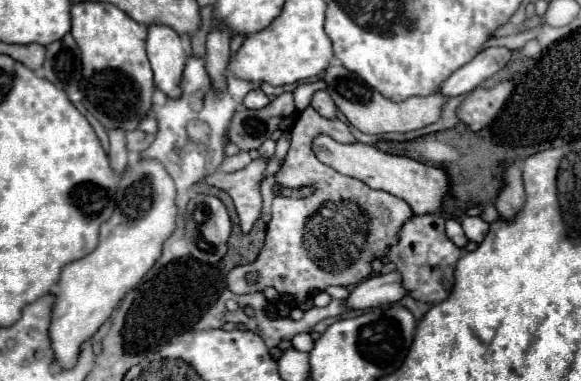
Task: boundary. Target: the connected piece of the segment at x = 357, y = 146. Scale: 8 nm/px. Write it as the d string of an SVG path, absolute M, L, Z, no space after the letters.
M319 135L313 141L313 153L317 155L317 159L329 167L333 167L335 171L361 179L363 183L367 183L371 189L383 189L403 201L409 203L411 211L415 215L425 215L425 213L439 213L445 195L449 193L449 177L441 167L433 167L433 165L425 165L419 161L413 161L409 157L397 157L397 155L389 155L379 151L373 145L365 145L365 143L353 143L353 145L343 145L333 141L327 135Z

